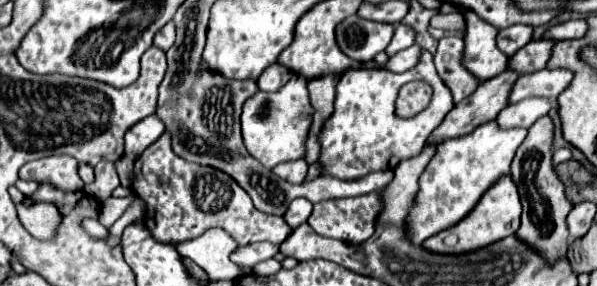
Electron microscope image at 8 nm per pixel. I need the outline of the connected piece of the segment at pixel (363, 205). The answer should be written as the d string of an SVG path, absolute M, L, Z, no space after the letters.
M380 191L316 203L308 219L310 227L324 237L342 239L348 243L364 243L374 233L376 211L380 209Z

